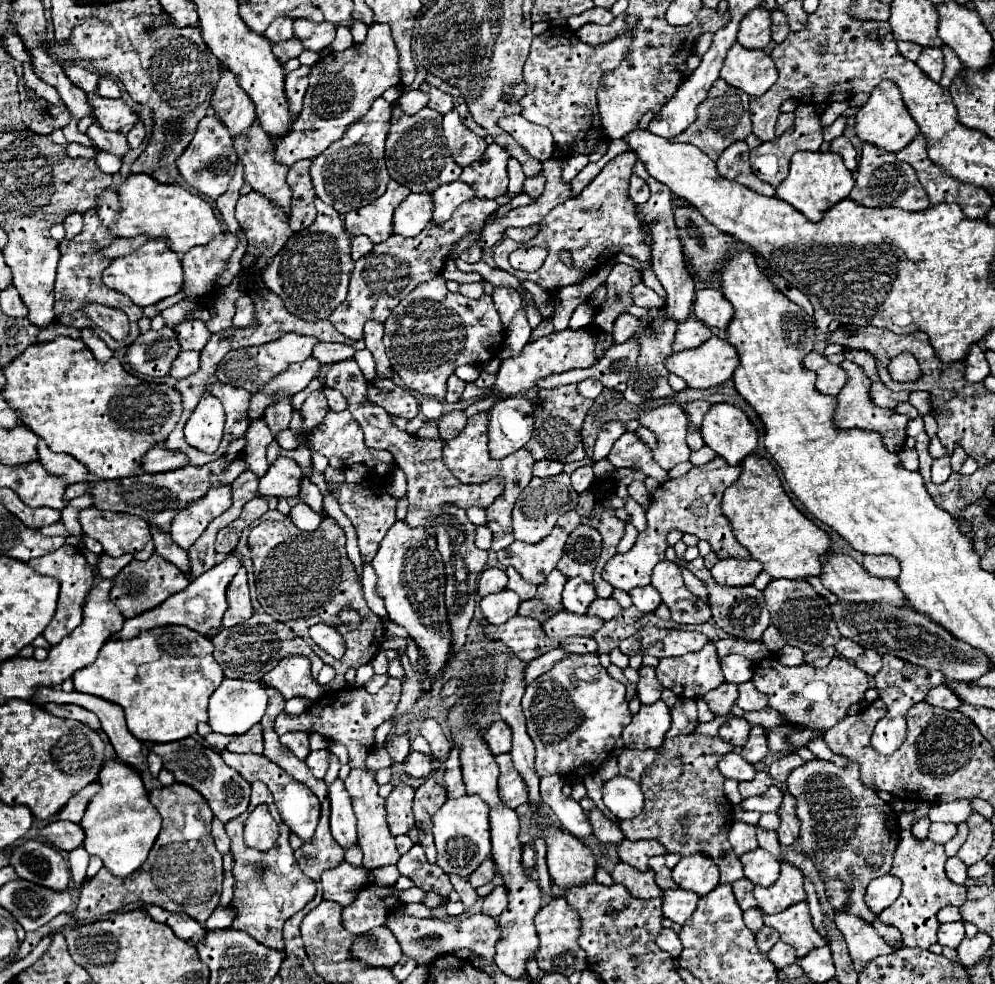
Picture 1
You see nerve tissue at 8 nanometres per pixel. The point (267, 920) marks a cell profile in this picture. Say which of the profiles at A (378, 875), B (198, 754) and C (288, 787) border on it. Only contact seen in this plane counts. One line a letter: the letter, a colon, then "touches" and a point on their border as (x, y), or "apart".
A: apart
B: touches (232, 819)
C: touches (285, 823)

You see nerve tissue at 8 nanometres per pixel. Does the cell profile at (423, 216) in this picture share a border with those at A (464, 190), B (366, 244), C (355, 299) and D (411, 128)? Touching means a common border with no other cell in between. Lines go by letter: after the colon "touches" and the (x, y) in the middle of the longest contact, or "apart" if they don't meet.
A: touches (433, 206)
B: apart
C: touches (412, 235)
D: touches (421, 192)

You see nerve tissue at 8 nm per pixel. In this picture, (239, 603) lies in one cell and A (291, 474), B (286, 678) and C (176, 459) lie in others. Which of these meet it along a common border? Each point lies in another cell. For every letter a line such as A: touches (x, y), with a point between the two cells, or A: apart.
A: apart
B: apart
C: apart

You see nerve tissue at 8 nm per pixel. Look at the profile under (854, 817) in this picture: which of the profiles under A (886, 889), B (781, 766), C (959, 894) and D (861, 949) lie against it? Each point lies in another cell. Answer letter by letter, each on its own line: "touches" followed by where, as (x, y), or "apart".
A: touches (865, 893)
B: touches (793, 769)
C: touches (895, 850)
D: touches (855, 916)

